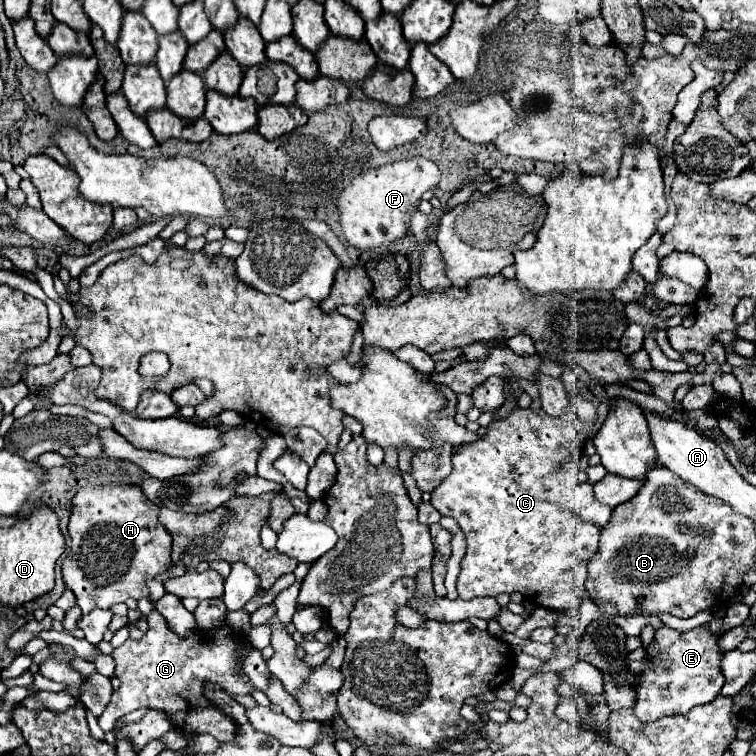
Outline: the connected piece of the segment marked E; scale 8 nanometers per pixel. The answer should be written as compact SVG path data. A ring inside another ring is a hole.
M668 626L656 630L652 644L646 648L648 668L640 676L640 692L636 700L636 716L642 722L654 722L664 716L688 714L698 704L708 704L714 700L724 684L724 676L720 672L720 656L722 652L716 646L716 636L706 630L706 626L698 626L688 632L678 632Z

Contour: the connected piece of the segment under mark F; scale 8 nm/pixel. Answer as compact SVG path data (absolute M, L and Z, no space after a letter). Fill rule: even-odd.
M410 158L394 164L386 164L378 170L368 170L352 180L350 186L338 198L340 224L348 242L362 250L380 250L390 242L404 240L410 234L412 214L418 210L418 204L424 192L438 186L442 172L436 162L426 158Z

